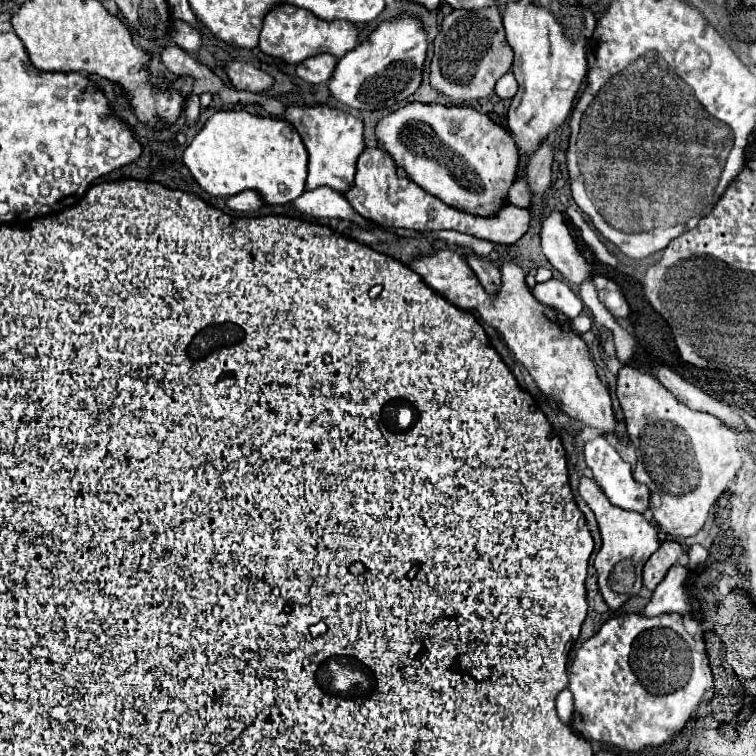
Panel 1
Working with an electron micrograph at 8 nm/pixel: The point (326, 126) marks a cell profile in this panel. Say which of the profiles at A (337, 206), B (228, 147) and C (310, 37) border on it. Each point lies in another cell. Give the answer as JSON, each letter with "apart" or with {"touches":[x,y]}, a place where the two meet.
{"A":{"touches":[327,186]},"B":{"touches":[302,143]},"C":"apart"}

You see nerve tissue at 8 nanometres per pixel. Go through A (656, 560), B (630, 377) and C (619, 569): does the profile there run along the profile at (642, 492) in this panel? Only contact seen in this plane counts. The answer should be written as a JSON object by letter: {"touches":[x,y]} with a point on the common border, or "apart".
{"A":"apart","B":{"touches":[644,485]},"C":{"touches":[610,500]}}

